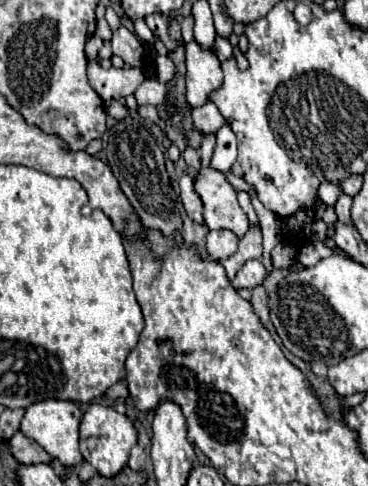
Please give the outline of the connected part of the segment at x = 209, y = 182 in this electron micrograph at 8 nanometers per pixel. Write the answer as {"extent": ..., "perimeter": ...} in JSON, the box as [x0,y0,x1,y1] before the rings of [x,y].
{"extent":[196,136,248,238],"perimeter":[[[206,136],[200,146],[202,172],[196,178],[196,192],[204,202],[204,222],[208,228],[228,228],[242,238],[248,232],[248,218],[236,200],[236,190],[226,182],[224,174],[208,166],[212,150],[214,136]]]}

